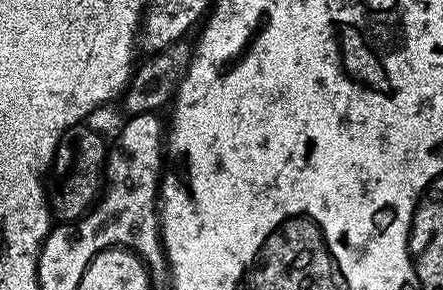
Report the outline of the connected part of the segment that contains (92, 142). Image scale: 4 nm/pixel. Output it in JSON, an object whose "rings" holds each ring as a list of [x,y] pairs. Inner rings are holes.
{"rings":[[[83,122],[74,124],[62,135],[60,142],[56,146],[54,163],[48,173],[48,199],[52,209],[52,216],[55,221],[69,222],[78,220],[86,215],[94,207],[103,187],[104,173],[106,170],[106,154],[108,143],[94,128],[89,128],[89,123]]]}

